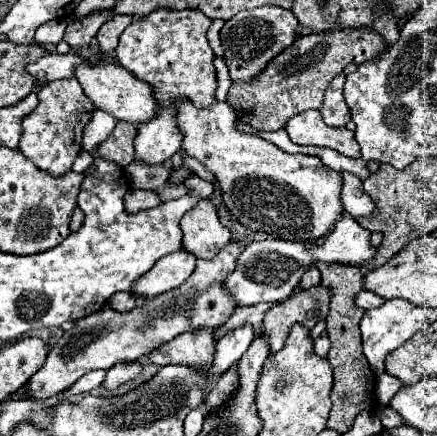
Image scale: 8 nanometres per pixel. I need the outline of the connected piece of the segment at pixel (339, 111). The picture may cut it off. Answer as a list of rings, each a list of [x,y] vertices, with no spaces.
[[[341,73],[331,81],[331,85],[325,91],[325,103],[323,103],[321,115],[323,115],[323,121],[333,127],[345,127],[351,119],[351,113],[343,101],[345,99],[343,97],[343,83],[345,83],[345,75]]]

